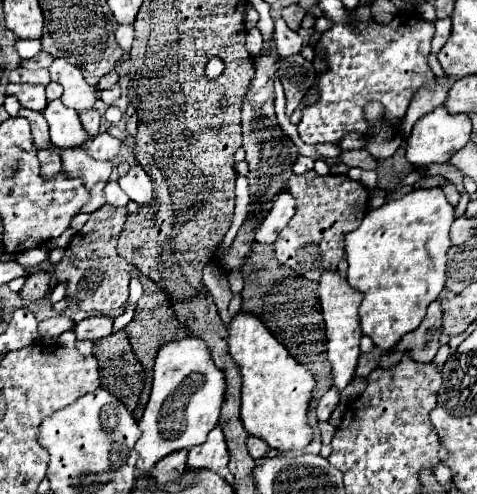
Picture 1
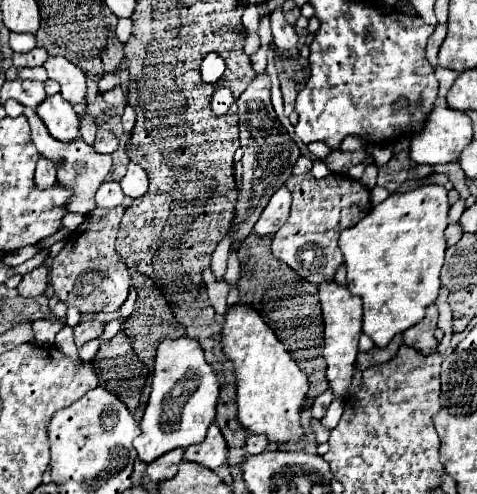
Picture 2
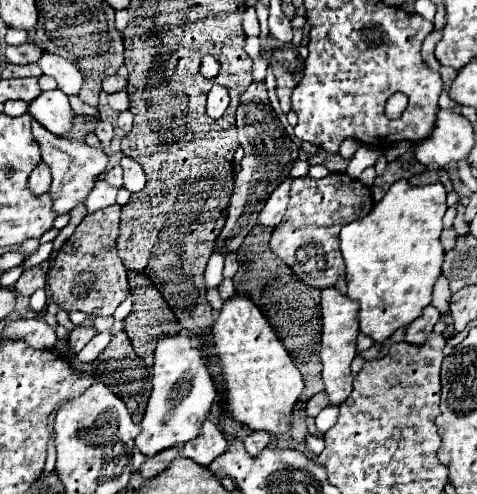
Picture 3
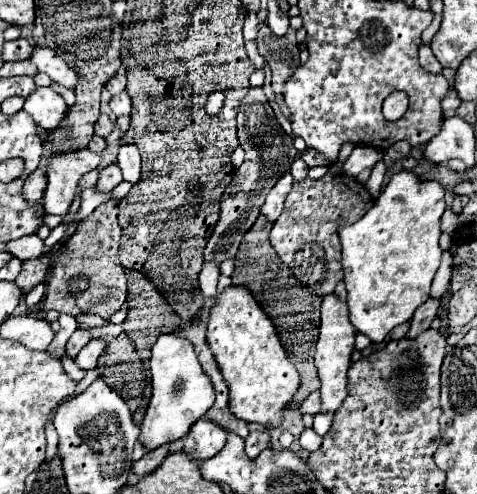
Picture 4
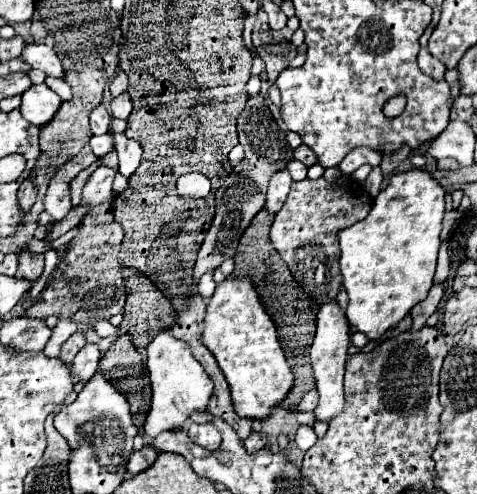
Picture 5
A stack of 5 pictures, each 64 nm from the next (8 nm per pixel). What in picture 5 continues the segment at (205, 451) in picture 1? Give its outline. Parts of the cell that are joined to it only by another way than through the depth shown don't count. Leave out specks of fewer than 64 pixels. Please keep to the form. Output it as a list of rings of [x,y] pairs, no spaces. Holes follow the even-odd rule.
[[[190,424],[188,434],[192,436],[192,442],[200,444],[200,446],[206,448],[206,450],[212,450],[212,452],[214,452],[216,448],[220,448],[222,436],[220,436],[220,432],[218,432],[214,426],[210,426],[210,424]]]

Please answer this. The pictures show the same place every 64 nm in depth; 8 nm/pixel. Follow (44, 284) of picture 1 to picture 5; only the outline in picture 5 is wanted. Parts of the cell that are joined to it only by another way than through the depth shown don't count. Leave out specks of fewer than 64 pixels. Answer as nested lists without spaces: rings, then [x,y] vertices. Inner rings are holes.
[[[26,248],[20,250],[16,276],[26,276],[28,280],[36,280],[36,278],[40,278],[42,270],[44,270],[44,256],[42,254],[34,254]]]

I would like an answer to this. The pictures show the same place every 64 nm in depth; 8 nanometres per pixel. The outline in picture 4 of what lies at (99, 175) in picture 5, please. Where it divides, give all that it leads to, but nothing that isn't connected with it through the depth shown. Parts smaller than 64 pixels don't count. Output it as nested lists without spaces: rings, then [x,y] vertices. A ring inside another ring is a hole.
[[[112,164],[112,166],[106,166],[106,168],[100,170],[100,176],[98,176],[98,182],[96,182],[94,188],[98,192],[110,192],[120,180],[122,180],[120,168],[116,164]]]

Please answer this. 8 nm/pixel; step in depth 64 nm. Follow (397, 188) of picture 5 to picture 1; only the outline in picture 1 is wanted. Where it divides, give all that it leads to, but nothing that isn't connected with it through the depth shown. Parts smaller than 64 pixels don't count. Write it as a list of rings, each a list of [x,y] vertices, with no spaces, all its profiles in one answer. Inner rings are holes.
[[[418,188],[418,190],[412,190],[412,192],[408,192],[406,196],[402,196],[400,200],[390,200],[390,202],[382,204],[380,208],[370,210],[370,212],[364,216],[362,224],[360,224],[354,232],[348,232],[348,234],[346,234],[346,238],[344,238],[344,250],[346,250],[346,260],[348,260],[348,284],[352,284],[354,290],[358,290],[358,292],[364,294],[364,300],[362,300],[360,310],[358,310],[358,314],[360,314],[360,326],[362,326],[362,332],[364,332],[366,336],[370,336],[372,342],[374,342],[380,350],[384,350],[384,352],[390,350],[406,332],[418,328],[418,324],[420,324],[420,322],[424,320],[424,316],[426,316],[428,304],[434,302],[434,300],[438,298],[438,294],[442,292],[444,282],[446,282],[446,274],[444,274],[444,272],[446,272],[446,252],[448,252],[448,248],[452,246],[452,244],[450,244],[450,238],[448,238],[448,230],[450,230],[450,224],[452,224],[452,222],[454,222],[454,206],[448,204],[448,200],[446,200],[446,196],[444,196],[444,190],[442,190],[442,188]]]

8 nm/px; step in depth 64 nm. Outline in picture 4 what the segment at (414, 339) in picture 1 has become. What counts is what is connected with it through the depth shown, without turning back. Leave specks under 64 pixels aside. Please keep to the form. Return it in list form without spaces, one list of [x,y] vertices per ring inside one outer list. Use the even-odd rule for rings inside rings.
[[[428,298],[428,300],[414,312],[412,322],[410,322],[410,330],[408,330],[408,338],[418,336],[420,332],[424,332],[424,330],[430,328],[430,322],[436,318],[438,306],[440,306],[440,300],[438,300],[438,298]]]

